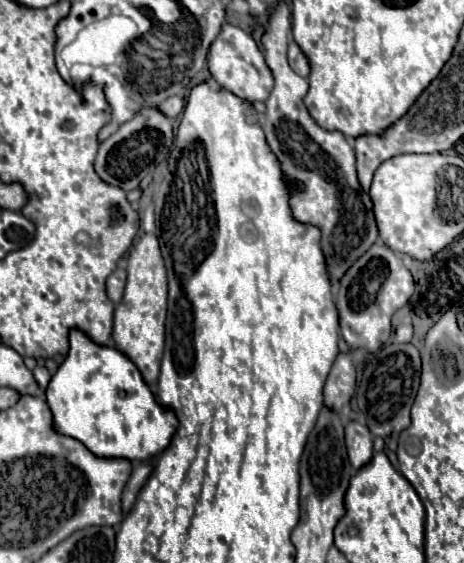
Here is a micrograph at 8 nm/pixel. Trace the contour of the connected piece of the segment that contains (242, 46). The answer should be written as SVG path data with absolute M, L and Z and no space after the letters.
M233 25L223 27L219 37L215 39L215 45L211 45L207 65L213 79L221 87L233 91L239 97L245 97L251 101L265 101L273 89L273 73L265 61L263 49L259 49L257 41L239 27L233 27Z

